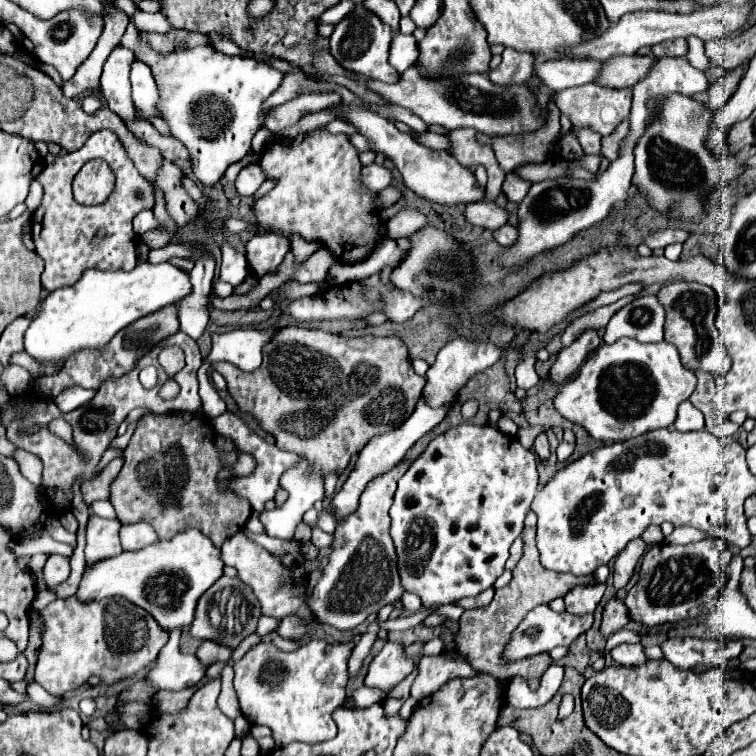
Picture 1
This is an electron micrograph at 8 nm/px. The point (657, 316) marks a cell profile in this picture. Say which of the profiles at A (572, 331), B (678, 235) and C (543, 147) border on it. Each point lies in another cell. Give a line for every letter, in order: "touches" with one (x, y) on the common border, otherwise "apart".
A: touches (619, 309)
B: apart
C: apart

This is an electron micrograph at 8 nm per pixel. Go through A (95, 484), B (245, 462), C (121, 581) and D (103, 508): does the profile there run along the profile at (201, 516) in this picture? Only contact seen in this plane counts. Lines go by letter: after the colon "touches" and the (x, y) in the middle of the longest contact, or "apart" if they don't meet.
A: touches (114, 477)
B: touches (236, 461)
C: touches (199, 531)
D: touches (113, 507)

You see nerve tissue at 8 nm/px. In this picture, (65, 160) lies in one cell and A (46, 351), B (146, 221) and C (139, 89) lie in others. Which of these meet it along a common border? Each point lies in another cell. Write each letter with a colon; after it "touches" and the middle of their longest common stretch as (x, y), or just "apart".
A: touches (96, 268)
B: touches (133, 220)
C: apart

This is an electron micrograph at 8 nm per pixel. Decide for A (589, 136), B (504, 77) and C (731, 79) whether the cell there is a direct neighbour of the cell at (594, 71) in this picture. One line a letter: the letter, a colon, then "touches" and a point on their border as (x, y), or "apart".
A: apart
B: touches (534, 66)
C: apart

